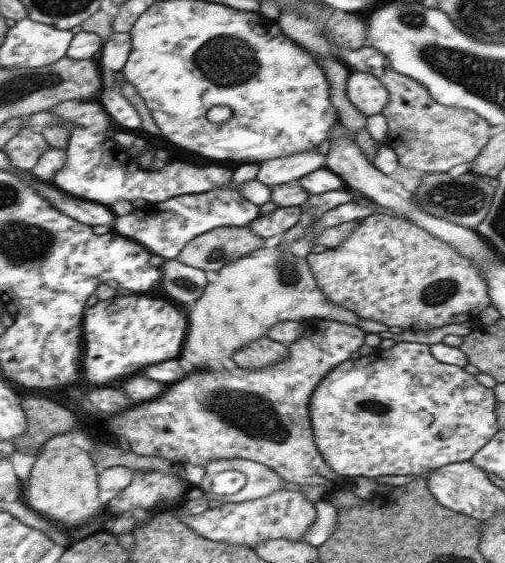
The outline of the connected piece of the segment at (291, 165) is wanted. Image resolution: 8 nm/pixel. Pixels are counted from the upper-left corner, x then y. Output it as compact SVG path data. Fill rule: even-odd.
M314 151L290 155L286 159L272 159L258 167L256 179L262 185L276 185L286 183L290 179L300 179L302 175L309 174L312 170L324 166L323 155Z

